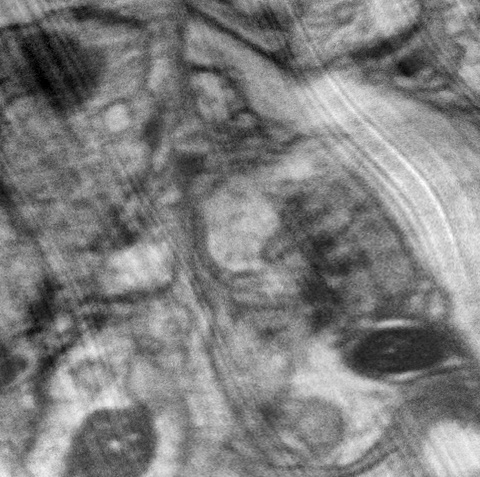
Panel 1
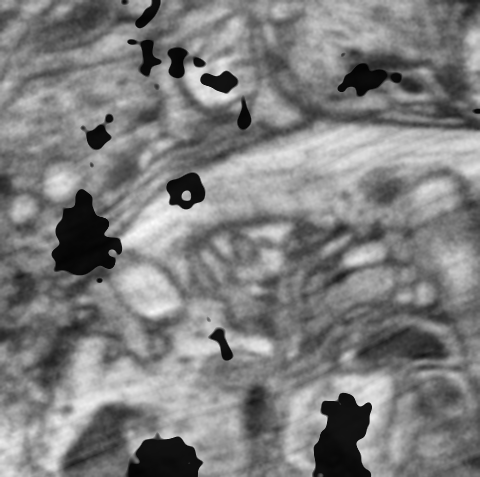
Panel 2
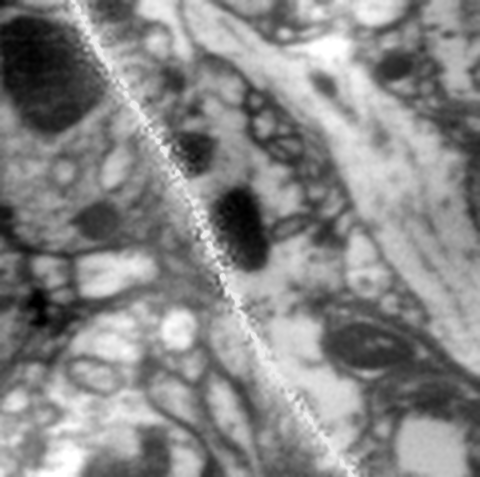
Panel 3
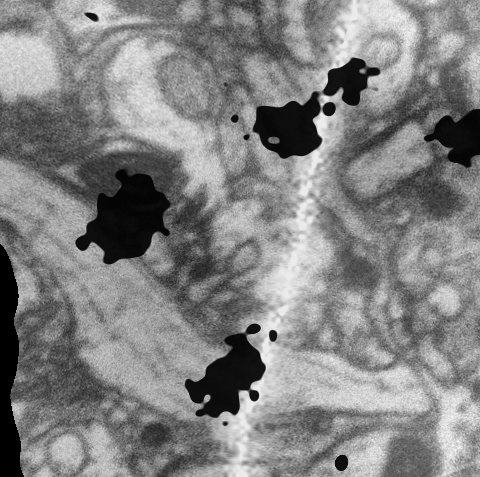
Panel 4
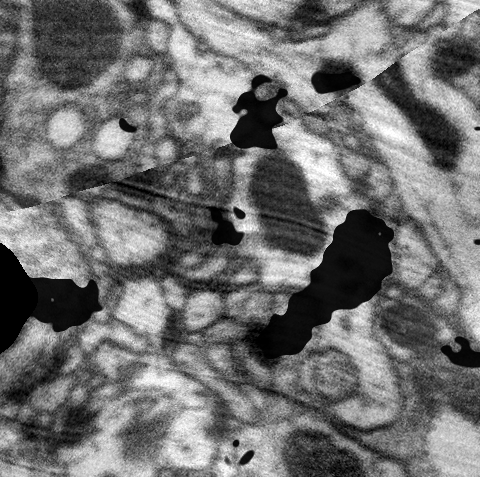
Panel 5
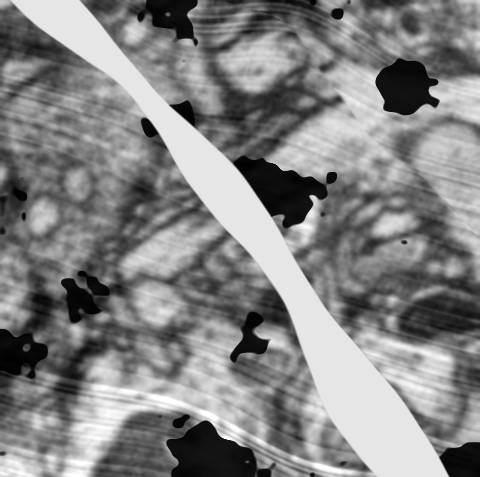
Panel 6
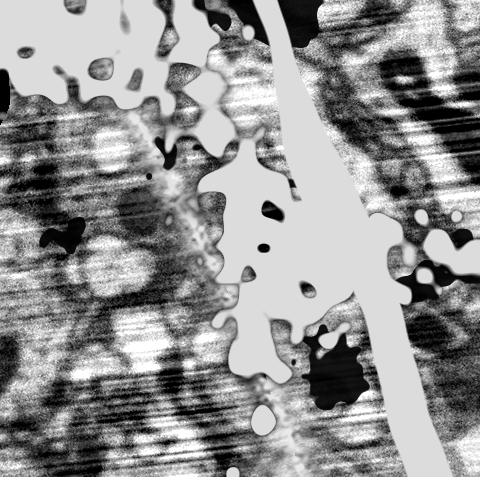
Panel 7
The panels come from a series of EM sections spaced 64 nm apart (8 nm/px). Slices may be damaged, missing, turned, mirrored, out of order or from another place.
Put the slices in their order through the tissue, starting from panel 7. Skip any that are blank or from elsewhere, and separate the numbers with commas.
7, 5, 3, 4, 1, 6, 2

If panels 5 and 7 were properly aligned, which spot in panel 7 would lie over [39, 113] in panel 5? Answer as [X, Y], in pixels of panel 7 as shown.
[82, 135]

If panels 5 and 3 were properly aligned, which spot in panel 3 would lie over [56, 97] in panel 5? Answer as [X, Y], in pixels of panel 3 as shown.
[46, 144]

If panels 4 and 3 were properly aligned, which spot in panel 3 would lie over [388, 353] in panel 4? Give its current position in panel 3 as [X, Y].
[203, 66]

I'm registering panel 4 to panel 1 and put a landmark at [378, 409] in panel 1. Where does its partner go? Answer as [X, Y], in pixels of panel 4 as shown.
[121, 102]

